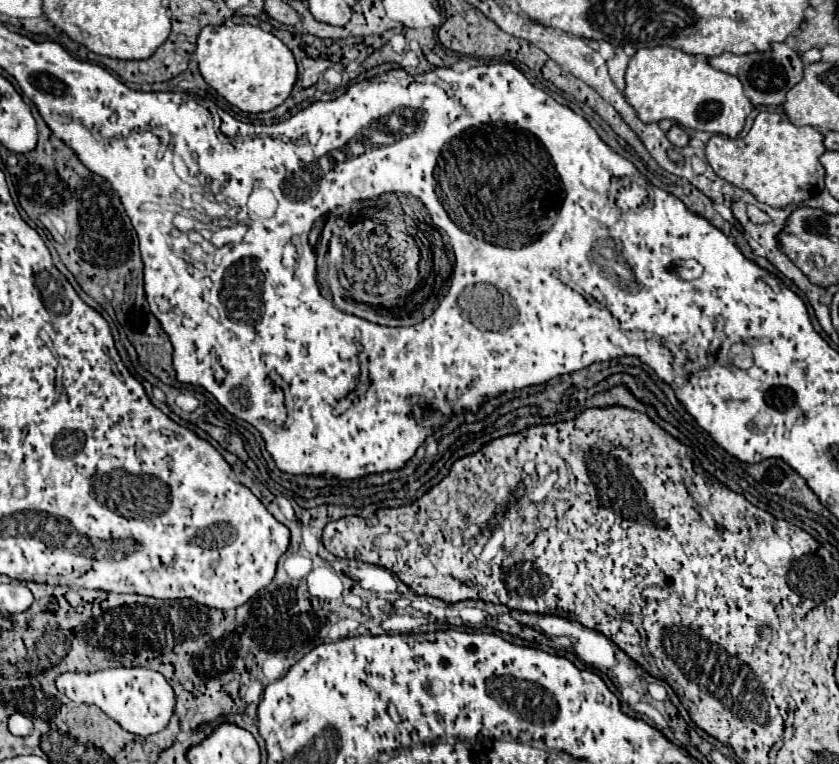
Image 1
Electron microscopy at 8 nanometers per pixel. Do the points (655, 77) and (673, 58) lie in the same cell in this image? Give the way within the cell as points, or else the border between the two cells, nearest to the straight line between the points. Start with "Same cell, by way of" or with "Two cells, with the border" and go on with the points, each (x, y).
Same cell, by way of (656, 78)

